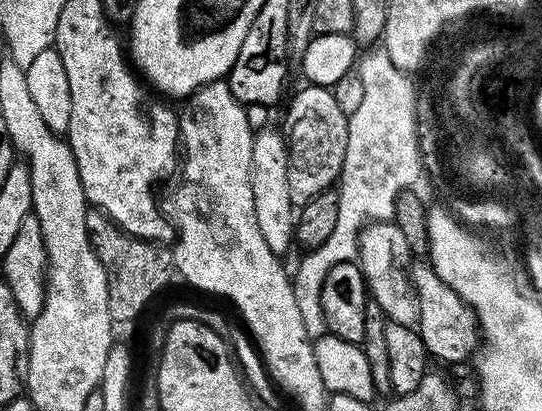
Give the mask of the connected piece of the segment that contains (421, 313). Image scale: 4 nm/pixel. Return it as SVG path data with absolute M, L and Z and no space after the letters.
M424 258L413 259L410 265L412 288L416 291L418 302L418 331L433 361L445 360L448 364L460 364L471 357L481 343L480 324L476 321L474 310L438 274L431 263Z

